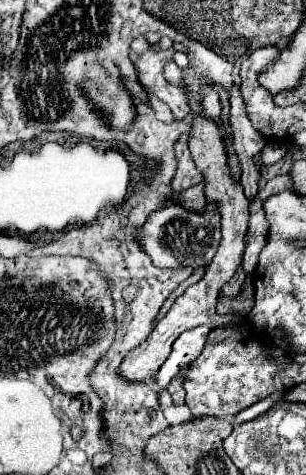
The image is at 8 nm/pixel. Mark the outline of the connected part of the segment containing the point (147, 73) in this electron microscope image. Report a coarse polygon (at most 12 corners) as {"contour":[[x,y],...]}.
{"contour":[[150,50],[136,62],[138,82],[166,102],[174,118],[188,114],[188,98],[166,82],[172,52]]}

